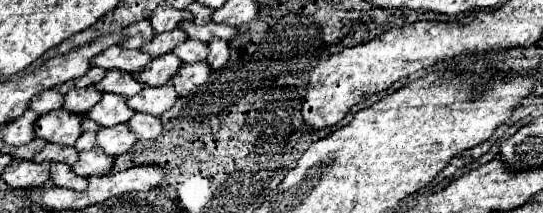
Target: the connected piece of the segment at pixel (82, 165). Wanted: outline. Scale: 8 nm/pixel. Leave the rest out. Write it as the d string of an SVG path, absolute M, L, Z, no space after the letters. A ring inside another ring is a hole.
M95 146L91 150L79 152L79 158L71 168L75 170L75 174L89 178L89 176L107 174L111 170L111 166L113 166L113 158L107 156L99 146Z

